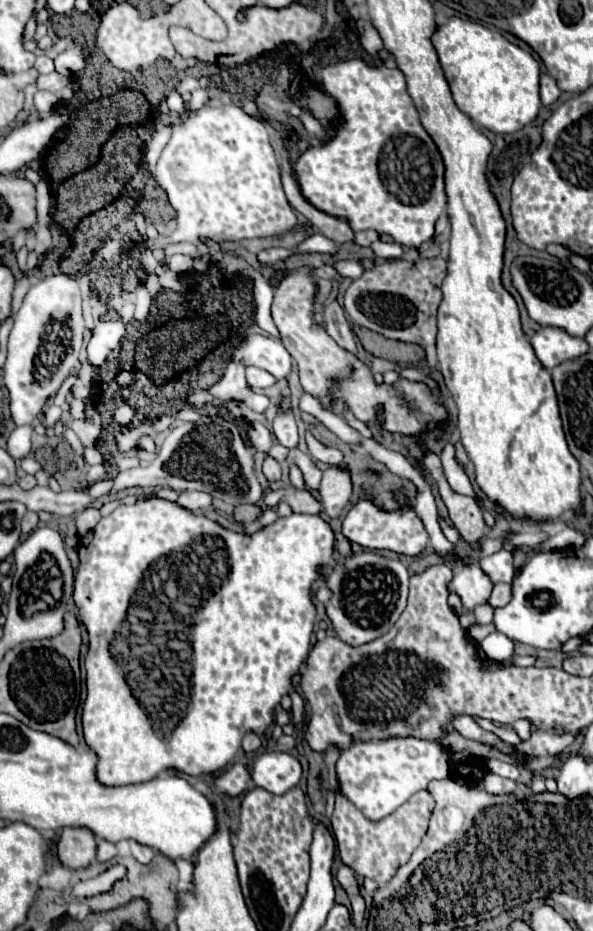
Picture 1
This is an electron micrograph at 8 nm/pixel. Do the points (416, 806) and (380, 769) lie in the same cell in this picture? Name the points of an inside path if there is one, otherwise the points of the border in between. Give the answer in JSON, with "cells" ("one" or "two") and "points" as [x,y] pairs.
{"cells":"two","points":[[351,803],[369,821],[375,822],[392,815],[415,793],[426,790]]}

